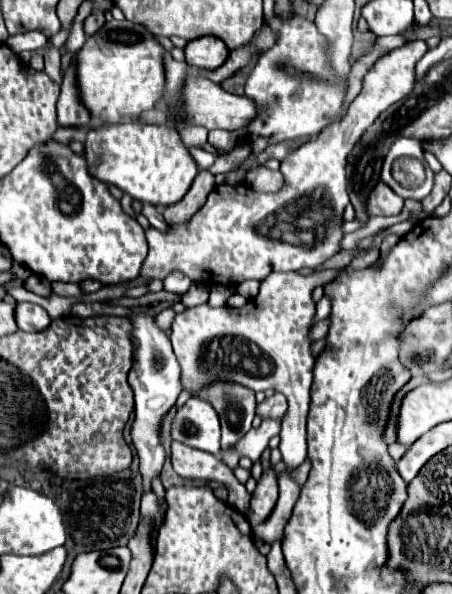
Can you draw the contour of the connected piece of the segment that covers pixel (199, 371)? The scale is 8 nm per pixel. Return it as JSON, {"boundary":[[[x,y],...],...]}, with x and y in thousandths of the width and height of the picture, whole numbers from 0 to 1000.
{"boundary":[[[726,453],[692,460],[692,463],[662,463],[662,460],[600,460],[591,470],[577,473],[573,497],[564,503],[551,503],[538,517],[520,520],[507,513],[493,517],[467,517],[467,513],[436,513],[427,520],[409,520],[405,527],[392,527],[383,551],[378,551],[378,581],[392,598],[392,608],[400,611],[400,645],[405,655],[440,658],[454,652],[462,641],[524,641],[560,658],[582,658],[582,652],[604,652],[608,658],[626,662],[635,668],[639,689],[626,699],[622,709],[622,773],[631,779],[631,793],[617,800],[617,840],[608,857],[600,860],[600,870],[582,884],[564,884],[560,897],[582,907],[586,914],[608,914],[626,911],[626,891],[644,870],[648,850],[662,837],[666,816],[648,806],[648,793],[675,776],[679,769],[679,742],[675,742],[675,709],[679,709],[679,692],[684,692],[684,655],[688,655],[688,635],[692,635],[692,614],[697,604],[688,598],[688,571],[684,571],[684,554],[692,547],[692,530],[697,530],[697,510],[688,503],[688,490],[697,483],[735,473],[748,461],[750,453]]]}

